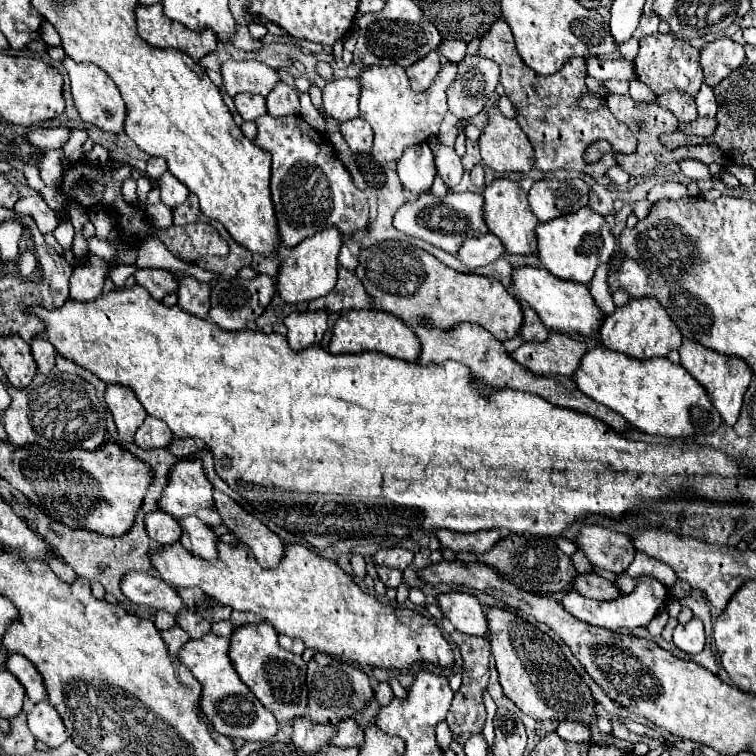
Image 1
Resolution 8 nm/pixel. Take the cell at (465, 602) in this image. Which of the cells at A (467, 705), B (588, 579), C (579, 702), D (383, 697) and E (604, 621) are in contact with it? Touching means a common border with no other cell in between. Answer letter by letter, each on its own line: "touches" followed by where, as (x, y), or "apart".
A: touches (471, 634)
B: apart
C: touches (486, 622)
D: apart
E: apart

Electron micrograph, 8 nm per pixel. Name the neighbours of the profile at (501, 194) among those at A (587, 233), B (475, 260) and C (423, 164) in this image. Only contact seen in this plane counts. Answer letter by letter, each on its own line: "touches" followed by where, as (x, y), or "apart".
A: touches (536, 238)
B: touches (500, 241)
C: apart

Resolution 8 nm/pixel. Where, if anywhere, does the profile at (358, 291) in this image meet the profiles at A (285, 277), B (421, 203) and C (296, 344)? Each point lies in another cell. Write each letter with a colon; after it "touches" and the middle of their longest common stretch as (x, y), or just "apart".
A: touches (332, 289)
B: apart
C: touches (318, 309)

